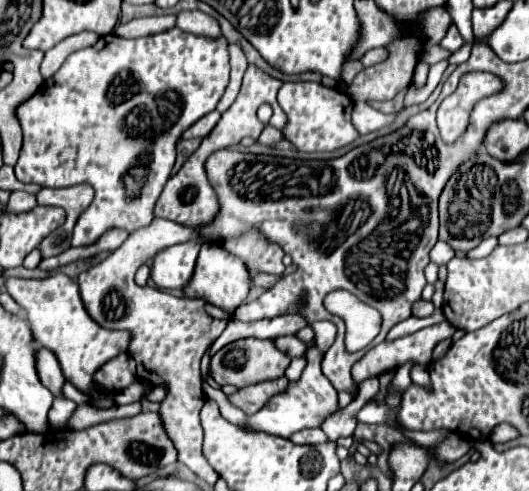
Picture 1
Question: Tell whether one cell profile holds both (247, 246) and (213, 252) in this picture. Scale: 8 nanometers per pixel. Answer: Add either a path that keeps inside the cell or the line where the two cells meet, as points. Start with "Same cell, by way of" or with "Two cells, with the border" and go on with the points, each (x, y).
Two cells, with the border (221, 242), (222, 247), (225, 247), (227, 252), (233, 253), (233, 256), (241, 257), (241, 260), (248, 266), (253, 278)

